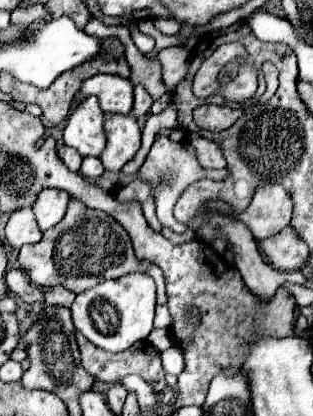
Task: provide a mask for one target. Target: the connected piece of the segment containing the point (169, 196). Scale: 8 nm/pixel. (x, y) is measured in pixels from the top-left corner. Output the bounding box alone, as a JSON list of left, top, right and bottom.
[138,136,228,232]

